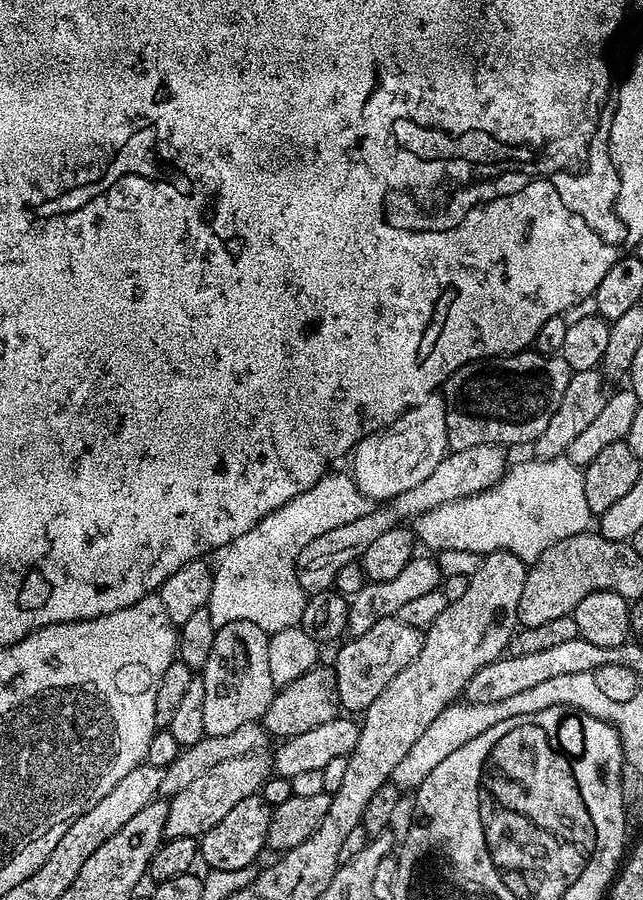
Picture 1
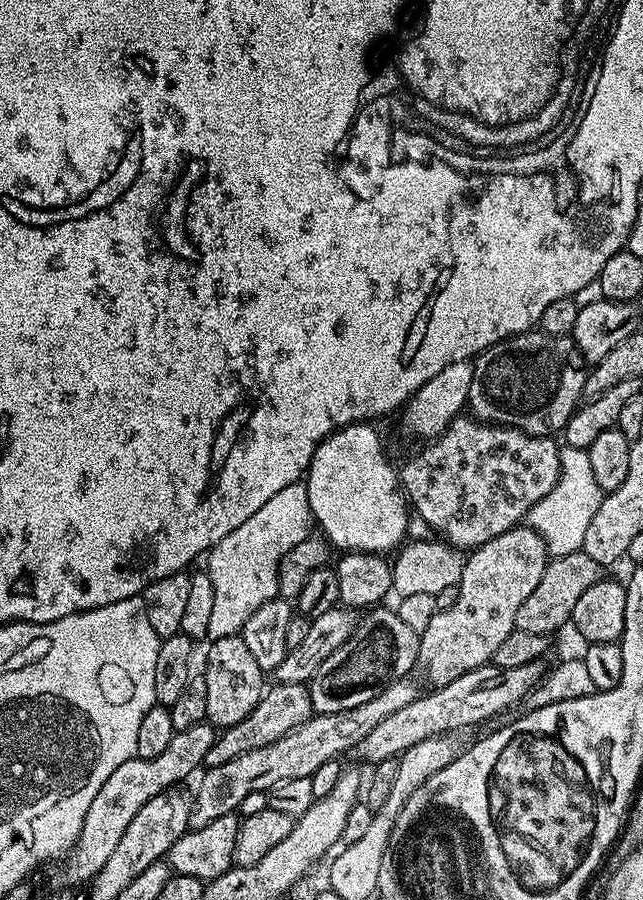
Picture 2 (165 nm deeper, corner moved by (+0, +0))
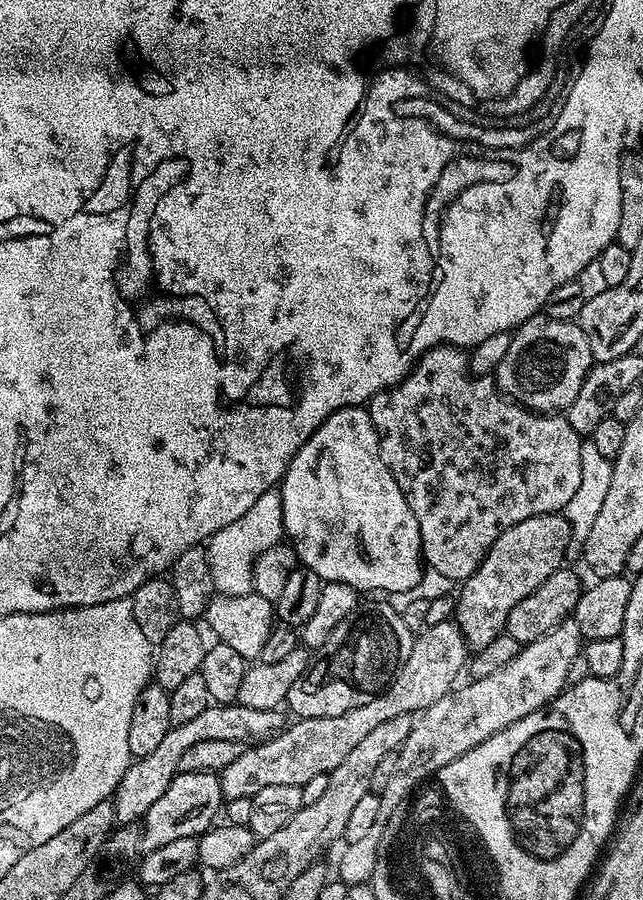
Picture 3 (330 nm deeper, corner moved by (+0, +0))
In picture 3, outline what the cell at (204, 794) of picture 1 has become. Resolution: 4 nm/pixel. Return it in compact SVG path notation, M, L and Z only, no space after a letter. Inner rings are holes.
M452 620L438 622L438 626L427 626L423 631L421 636L419 633L413 639L410 654L404 659L400 671L392 679L391 684L379 696L370 698L370 702L366 702L366 706L354 706L354 710L346 710L346 714L341 716L310 718L309 720L297 719L292 722L296 724L289 723L283 732L277 732L272 739L262 740L245 747L244 752L238 754L238 758L234 758L234 762L230 762L230 766L226 766L226 770L218 773L225 801L236 798L252 799L254 794L258 794L258 790L262 790L266 786L302 785L310 782L310 778L314 778L314 774L333 772L338 766L338 762L342 762L342 758L346 758L346 754L350 754L350 750L354 750L354 746L358 746L358 742L363 742L382 722L387 722L390 718L398 718L398 714L407 712L419 714L424 709L434 706L434 702L438 702L438 698L451 692L457 681L461 679L459 676L462 676L465 671L466 661L470 655L464 635L460 633L460 627Z

